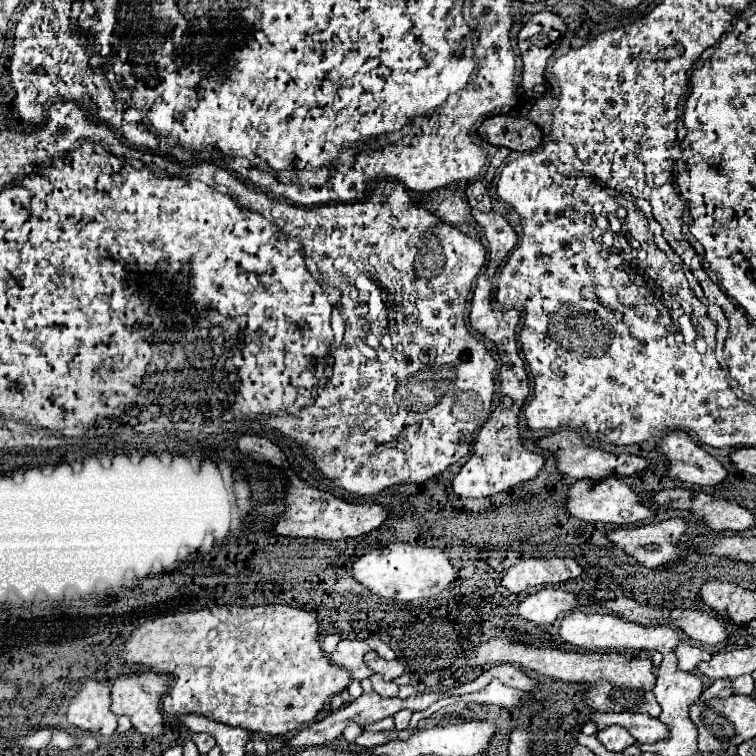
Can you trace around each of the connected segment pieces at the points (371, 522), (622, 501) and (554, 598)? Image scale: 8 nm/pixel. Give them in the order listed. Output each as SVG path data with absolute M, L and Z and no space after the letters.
M290 478L290 486L286 488L288 502L286 512L278 518L276 534L294 536L294 538L320 538L320 540L340 540L340 538L356 538L376 530L390 514L384 504L348 504L342 498L322 492L308 486L304 480Z
M612 476L608 480L578 480L572 484L568 492L568 512L572 512L574 518L582 518L586 522L610 522L610 524L638 524L644 518L656 518L658 512L654 506L642 504L642 498L634 492L632 486L628 486L622 478Z
M542 588L520 600L518 614L536 624L550 624L562 614L566 614L568 610L578 606L580 602L576 598L572 600L572 594L554 588Z

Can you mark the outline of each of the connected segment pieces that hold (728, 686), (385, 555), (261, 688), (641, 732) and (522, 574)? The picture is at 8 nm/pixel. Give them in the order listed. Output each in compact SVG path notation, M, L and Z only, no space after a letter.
M716 680L710 688L706 688L702 692L702 700L708 700L708 698L726 698L726 696L732 696L734 690L732 690L732 680Z
M396 542L382 550L372 550L354 562L354 578L370 592L392 600L414 600L440 594L454 580L454 566L448 554L438 546L420 546L416 542Z
M286 604L254 606L254 608L250 608L250 606L246 606L246 608L242 608L242 606L230 606L230 608L228 606L216 606L216 610L214 608L204 608L204 610L194 610L194 612L180 612L180 614L170 614L170 616L146 622L128 638L128 642L126 642L126 660L144 664L144 666L148 666L154 672L162 672L162 674L172 674L174 676L170 692L164 694L164 712L166 714L196 712L196 714L204 714L204 716L208 716L208 718L212 718L216 722L224 722L228 726L240 726L240 728L246 728L250 732L268 732L272 736L286 734L290 730L296 730L296 728L312 724L316 714L328 702L328 698L334 696L334 694L340 694L352 680L350 672L340 668L340 666L336 666L324 654L324 650L320 648L316 618L310 612L302 610L302 608L292 608L292 606L286 606Z
M604 712L604 714L594 714L590 716L590 720L594 720L598 724L598 730L618 724L624 726L638 742L642 744L652 744L652 742L660 742L668 738L670 728L660 722L658 718L652 718L648 714L632 714L632 712Z
M526 558L508 568L502 584L512 594L530 592L542 584L566 582L578 576L578 560L574 558Z

